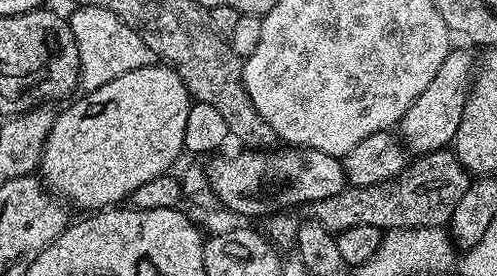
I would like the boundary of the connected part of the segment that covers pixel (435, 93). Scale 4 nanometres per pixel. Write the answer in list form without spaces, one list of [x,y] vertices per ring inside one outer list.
[[[450,50],[448,57],[444,59],[444,65],[440,65],[440,73],[436,73],[428,89],[424,89],[420,97],[410,102],[400,124],[400,142],[407,152],[421,157],[449,148],[453,144],[456,129],[460,129],[460,121],[464,117],[464,109],[474,85],[476,55],[474,59],[475,52],[470,51]]]

